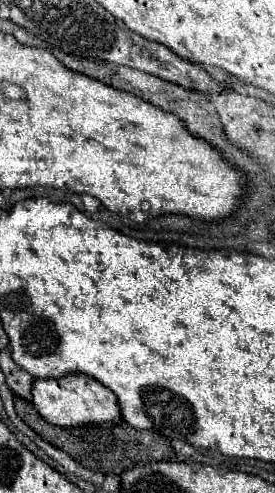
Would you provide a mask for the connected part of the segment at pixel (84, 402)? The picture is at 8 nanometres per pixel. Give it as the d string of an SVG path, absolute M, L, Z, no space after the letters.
M84 373L66 375L62 379L36 379L32 387L32 405L48 423L64 427L64 429L92 425L92 423L120 423L122 421L118 397L108 387L100 385L96 379Z

